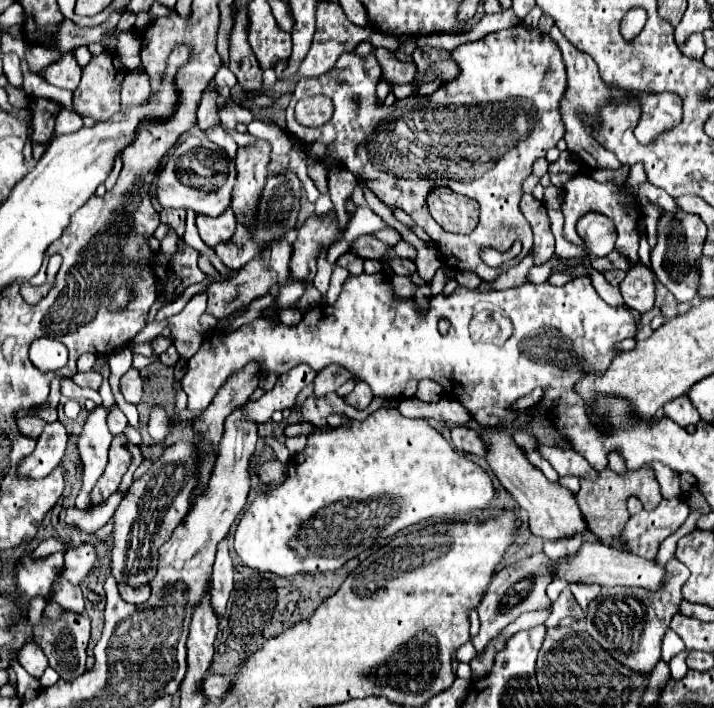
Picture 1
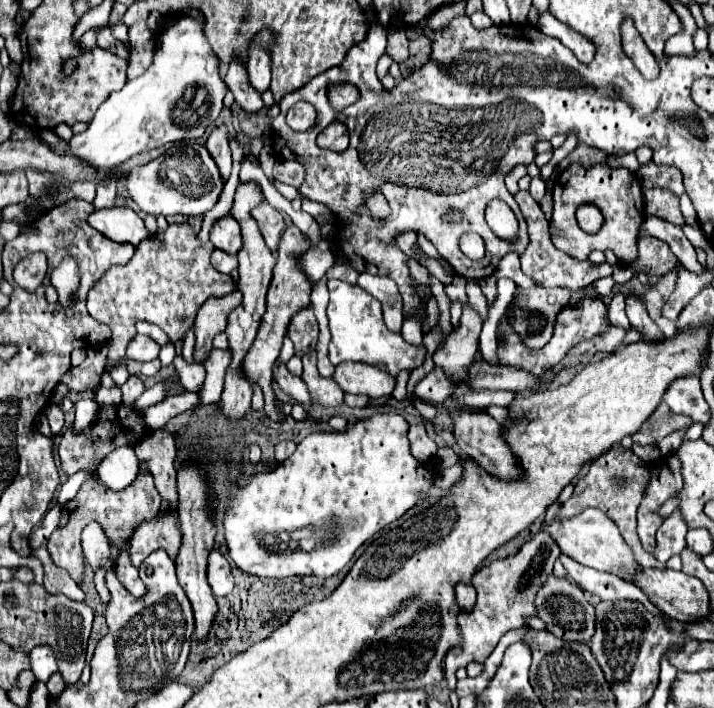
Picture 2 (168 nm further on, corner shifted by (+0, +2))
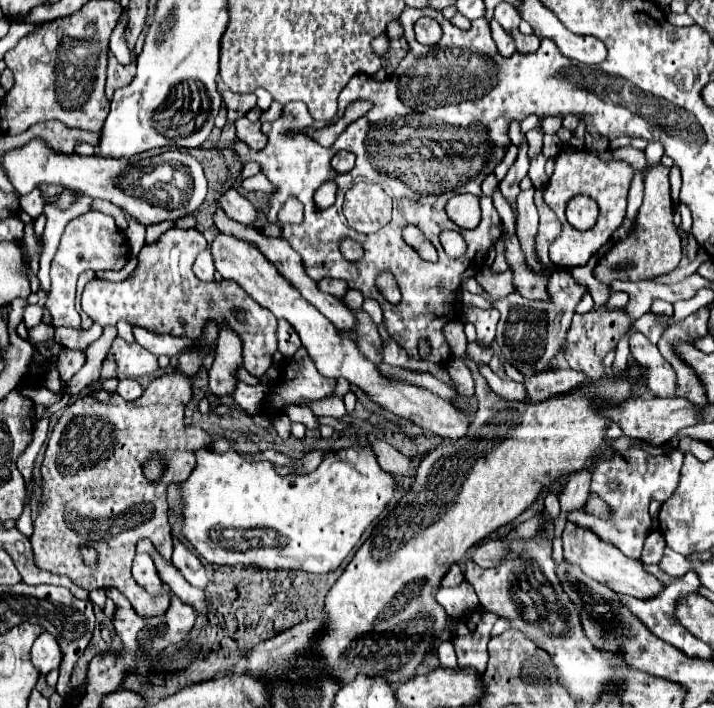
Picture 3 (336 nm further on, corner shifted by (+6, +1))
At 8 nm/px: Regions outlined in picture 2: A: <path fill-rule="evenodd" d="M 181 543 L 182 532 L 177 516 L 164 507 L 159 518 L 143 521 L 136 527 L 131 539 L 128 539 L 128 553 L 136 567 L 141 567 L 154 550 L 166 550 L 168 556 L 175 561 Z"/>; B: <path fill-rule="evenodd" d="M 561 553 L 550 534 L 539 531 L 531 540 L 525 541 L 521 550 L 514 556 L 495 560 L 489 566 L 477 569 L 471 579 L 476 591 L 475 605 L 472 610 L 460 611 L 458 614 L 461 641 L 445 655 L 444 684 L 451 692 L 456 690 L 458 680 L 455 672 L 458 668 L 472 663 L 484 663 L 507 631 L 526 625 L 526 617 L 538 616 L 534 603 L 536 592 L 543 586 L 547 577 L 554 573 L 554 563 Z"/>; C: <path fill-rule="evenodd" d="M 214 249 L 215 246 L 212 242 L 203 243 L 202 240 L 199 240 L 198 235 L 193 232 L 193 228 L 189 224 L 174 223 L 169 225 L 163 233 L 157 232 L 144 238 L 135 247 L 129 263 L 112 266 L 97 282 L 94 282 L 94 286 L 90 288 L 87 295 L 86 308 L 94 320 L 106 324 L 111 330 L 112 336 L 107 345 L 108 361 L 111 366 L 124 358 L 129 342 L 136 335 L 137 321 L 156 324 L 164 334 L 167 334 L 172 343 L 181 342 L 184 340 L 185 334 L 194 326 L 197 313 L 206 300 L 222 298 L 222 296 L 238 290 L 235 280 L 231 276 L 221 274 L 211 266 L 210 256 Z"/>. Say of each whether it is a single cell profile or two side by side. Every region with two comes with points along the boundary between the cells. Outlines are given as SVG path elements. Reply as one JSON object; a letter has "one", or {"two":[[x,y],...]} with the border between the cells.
{"A":"one","B":"one","C":"one"}

